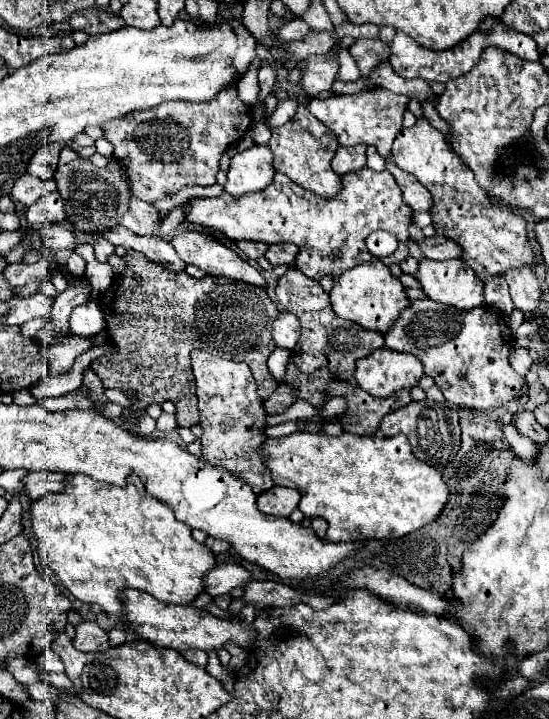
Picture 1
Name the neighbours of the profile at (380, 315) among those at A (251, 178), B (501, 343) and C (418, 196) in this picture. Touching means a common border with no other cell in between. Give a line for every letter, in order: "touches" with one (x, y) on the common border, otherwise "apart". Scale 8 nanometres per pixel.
A: apart
B: touches (397, 317)
C: apart

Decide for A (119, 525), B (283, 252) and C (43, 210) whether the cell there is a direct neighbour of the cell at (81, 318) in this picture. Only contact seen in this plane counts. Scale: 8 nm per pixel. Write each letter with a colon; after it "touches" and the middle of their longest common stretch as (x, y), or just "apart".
A: apart
B: apart
C: apart

